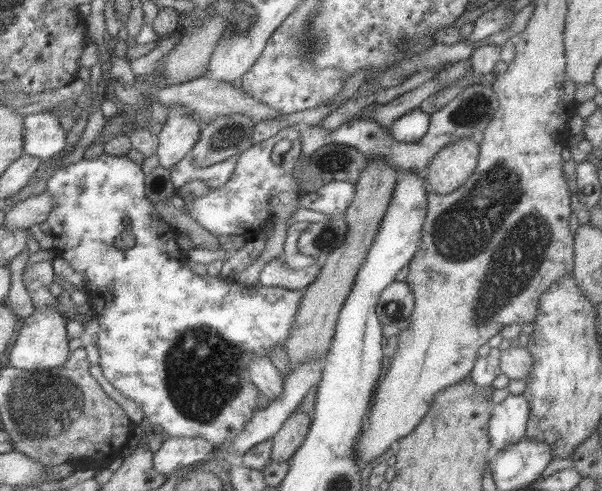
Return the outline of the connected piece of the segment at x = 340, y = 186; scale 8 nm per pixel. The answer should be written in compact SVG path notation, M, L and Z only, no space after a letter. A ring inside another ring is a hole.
M344 180L330 181L314 193L299 196L298 205L326 215L328 219L340 218L354 198L354 184Z

